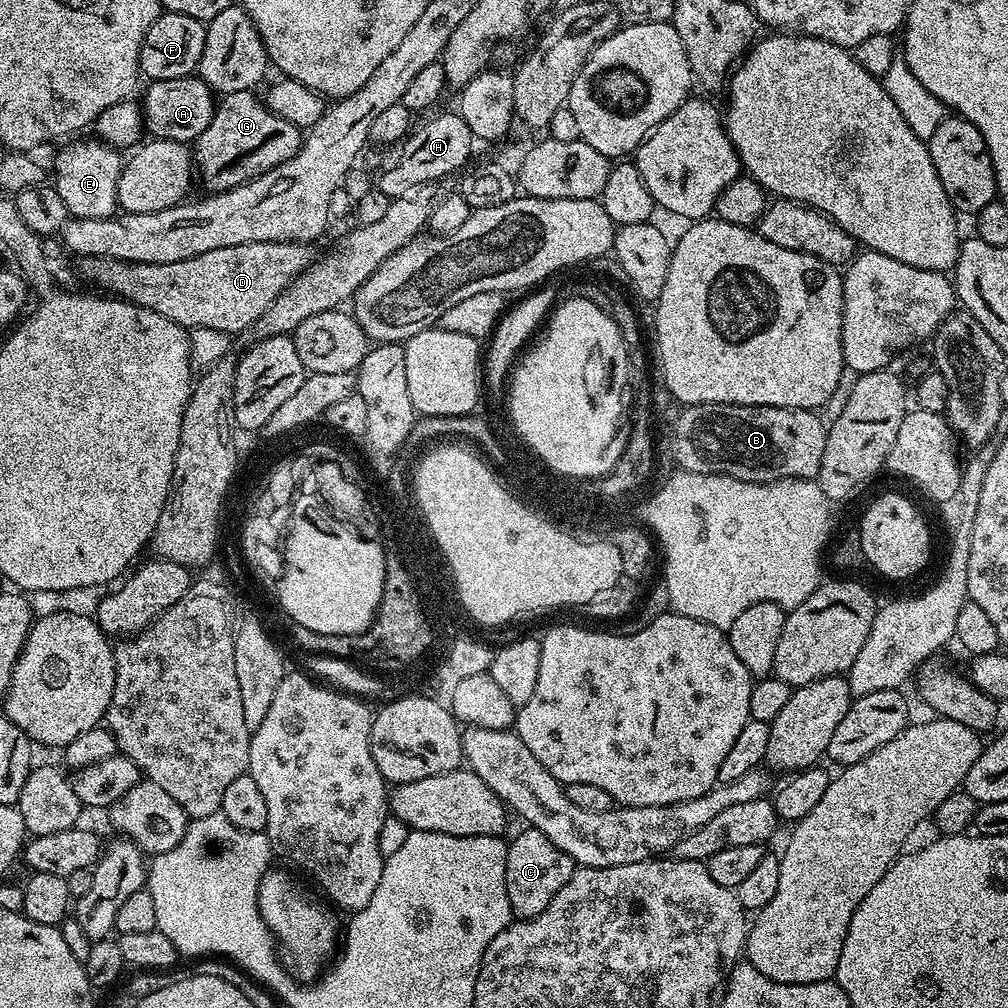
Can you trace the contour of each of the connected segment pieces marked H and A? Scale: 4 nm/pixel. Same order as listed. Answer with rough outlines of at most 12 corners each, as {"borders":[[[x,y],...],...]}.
{"borders":[[[444,112],[403,141],[378,180],[389,198],[459,173],[472,131]],[[199,75],[151,81],[144,126],[155,139],[194,142],[217,97]]]}

